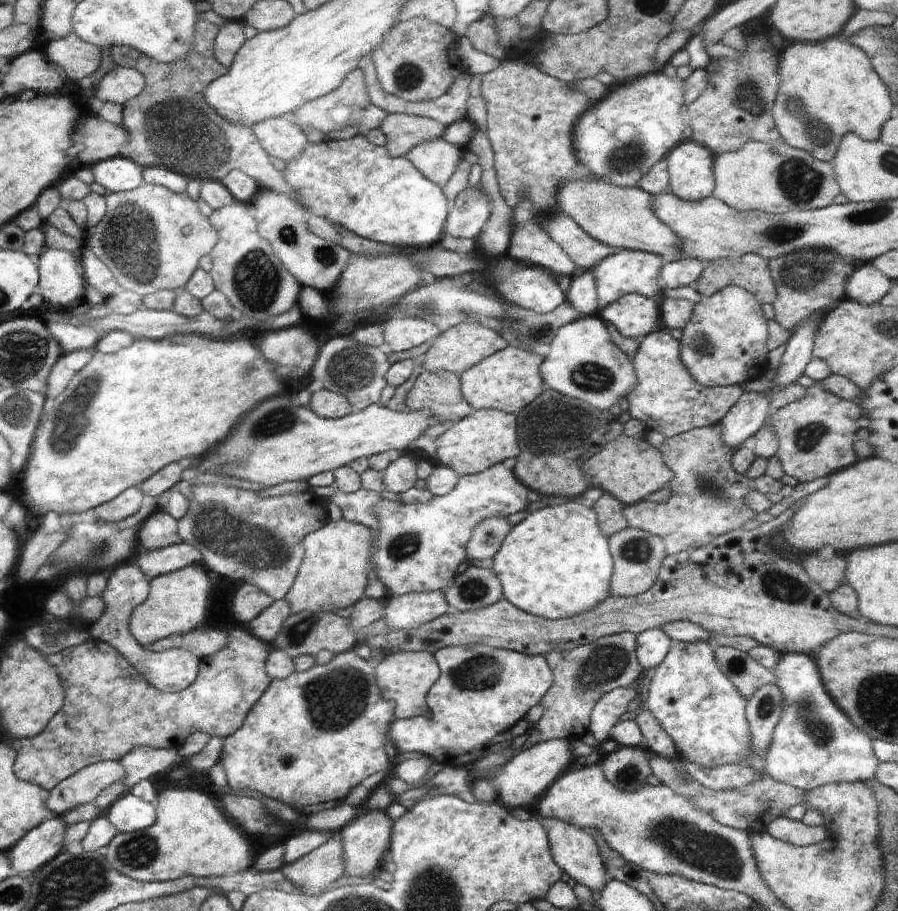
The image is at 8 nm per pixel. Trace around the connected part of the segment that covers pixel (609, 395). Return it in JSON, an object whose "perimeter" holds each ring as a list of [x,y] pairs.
{"perimeter":[[[586,315],[561,326],[550,343],[551,351],[542,365],[546,386],[563,395],[586,401],[598,410],[610,410],[620,398],[633,391],[637,378],[633,359],[610,336],[608,326],[597,315]]]}

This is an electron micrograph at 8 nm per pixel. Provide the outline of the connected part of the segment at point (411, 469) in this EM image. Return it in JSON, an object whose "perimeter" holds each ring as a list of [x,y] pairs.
{"perimeter":[[[402,455],[392,461],[383,471],[386,488],[394,494],[406,492],[416,487],[420,479],[417,477],[417,461],[412,455]]]}

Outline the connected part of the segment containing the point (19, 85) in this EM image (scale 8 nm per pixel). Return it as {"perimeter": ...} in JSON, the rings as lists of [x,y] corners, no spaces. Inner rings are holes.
{"perimeter":[[[36,49],[25,51],[10,61],[10,70],[2,81],[2,88],[8,96],[16,96],[24,90],[56,95],[58,88],[64,84],[45,53],[39,53]]]}

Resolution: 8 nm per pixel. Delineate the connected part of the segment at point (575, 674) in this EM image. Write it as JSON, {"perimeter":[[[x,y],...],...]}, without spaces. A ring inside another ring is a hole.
{"perimeter":[[[626,631],[600,637],[594,642],[582,644],[569,651],[550,651],[545,655],[553,673],[553,686],[542,698],[542,716],[528,729],[537,729],[539,742],[552,739],[574,741],[588,732],[592,726],[592,712],[607,693],[617,688],[635,687],[643,668],[636,654],[637,635]]]}

